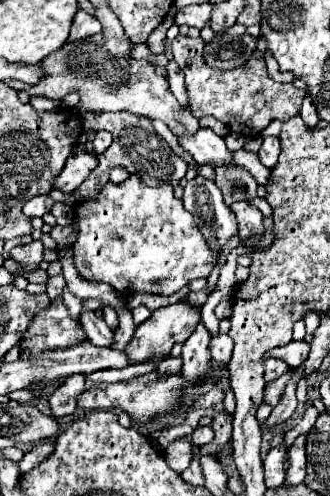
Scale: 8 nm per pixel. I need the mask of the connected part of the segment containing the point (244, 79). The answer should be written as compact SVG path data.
M178 35L172 39L170 49L174 55L174 61L180 65L180 69L186 75L186 87L190 97L190 109L194 117L214 115L222 123L230 127L230 131L240 133L244 137L258 135L270 121L288 121L290 117L300 113L302 99L306 97L306 91L296 89L292 83L276 83L266 73L264 57L256 51L256 57L246 61L246 65L236 67L236 71L220 71L212 69L204 61L204 47L206 41L202 37L188 37Z

